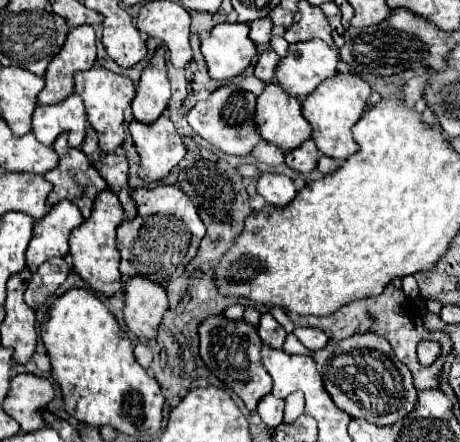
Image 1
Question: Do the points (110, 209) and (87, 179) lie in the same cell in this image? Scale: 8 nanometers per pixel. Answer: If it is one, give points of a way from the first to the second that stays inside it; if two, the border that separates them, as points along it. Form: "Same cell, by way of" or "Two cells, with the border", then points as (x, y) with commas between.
Two cells, with the border (85, 219), (88, 219), (90, 217), (96, 196), (99, 193), (102, 193), (105, 189), (107, 189)

